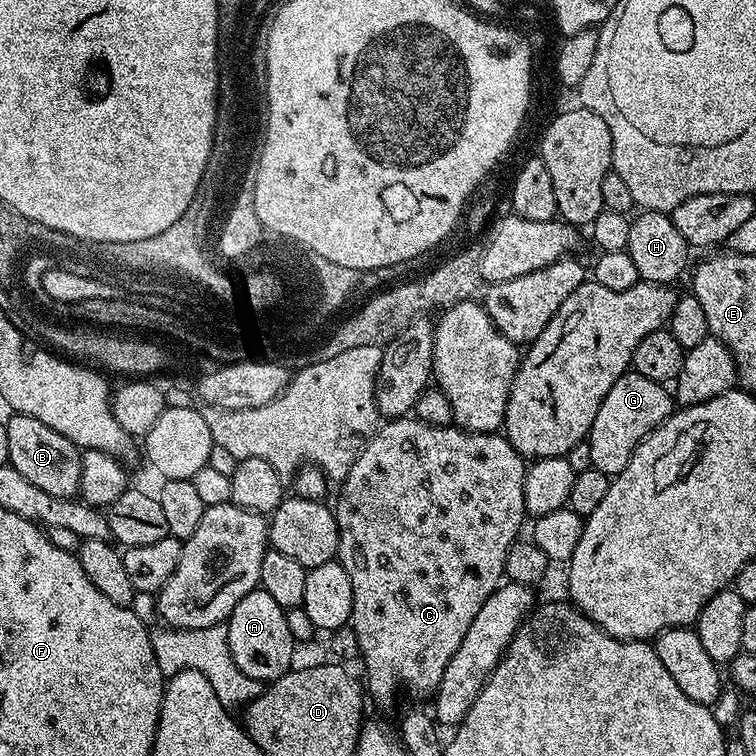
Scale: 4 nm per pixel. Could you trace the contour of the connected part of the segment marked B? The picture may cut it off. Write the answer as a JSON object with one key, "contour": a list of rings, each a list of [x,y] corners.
{"contour":[[[19,414],[9,415],[6,420],[6,435],[10,445],[8,463],[22,478],[34,482],[41,490],[51,496],[75,497],[80,491],[81,449],[70,438],[62,438],[58,430],[50,430],[46,422]]]}

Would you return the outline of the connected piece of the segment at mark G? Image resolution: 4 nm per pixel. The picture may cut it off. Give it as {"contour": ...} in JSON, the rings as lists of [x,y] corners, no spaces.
{"contour":[[[629,370],[610,386],[610,394],[602,398],[598,418],[588,431],[587,443],[590,446],[590,462],[594,468],[602,470],[609,478],[617,476],[630,462],[636,447],[664,423],[674,411],[674,396],[665,385],[650,378],[642,378],[635,370]]]}

